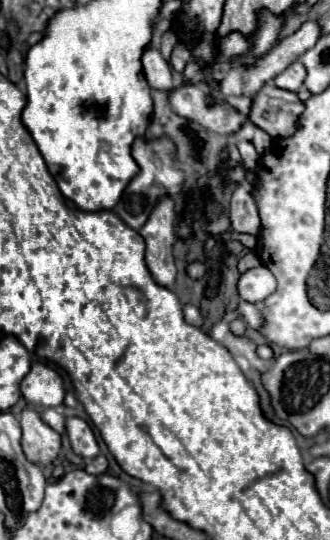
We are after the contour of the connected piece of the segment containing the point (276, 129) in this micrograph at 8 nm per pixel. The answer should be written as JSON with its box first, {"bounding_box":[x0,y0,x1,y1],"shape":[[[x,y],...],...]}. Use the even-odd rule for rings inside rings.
{"bounding_box":[249,84,303,138],"shape":[[[265,84],[253,98],[249,120],[269,136],[281,138],[295,132],[297,116],[303,112],[303,102],[297,94]]]}

